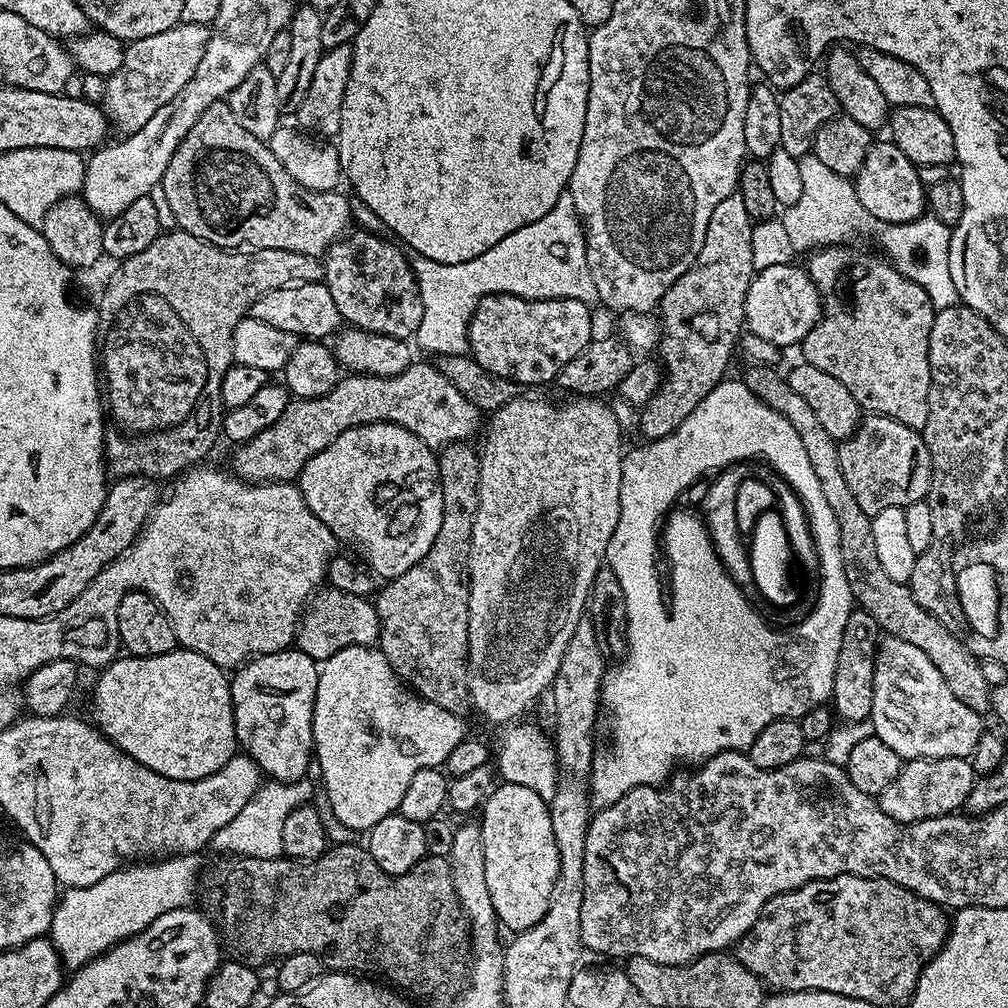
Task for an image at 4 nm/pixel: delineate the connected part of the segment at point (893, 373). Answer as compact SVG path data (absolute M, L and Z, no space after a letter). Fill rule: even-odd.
M856 246L817 248L807 257L807 260L809 259L808 264L806 263L808 277L816 284L816 288L822 297L822 315L820 321L810 330L810 334L806 334L803 338L803 363L818 366L818 370L826 370L826 374L834 374L834 378L838 378L838 382L842 382L842 386L846 386L846 390L850 390L850 394L854 394L854 402L858 402L858 406L865 413L873 416L889 416L898 422L902 422L902 426L922 430L926 426L926 414L930 414L930 406L928 405L928 399L930 398L928 343L930 342L930 330L934 326L937 309L932 307L926 290L922 290L922 286L918 286L918 282L903 276L895 266L888 263L887 259L881 258L879 255L876 255L877 257L871 256L870 253L863 252L860 248L852 247Z

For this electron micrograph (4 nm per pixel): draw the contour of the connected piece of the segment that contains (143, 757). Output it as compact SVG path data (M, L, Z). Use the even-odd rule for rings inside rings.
M177 647L175 652L153 656L121 655L99 673L92 688L92 716L90 720L102 735L130 754L142 766L175 780L206 778L232 756L237 755L236 727L232 709L232 685L225 669L210 658Z

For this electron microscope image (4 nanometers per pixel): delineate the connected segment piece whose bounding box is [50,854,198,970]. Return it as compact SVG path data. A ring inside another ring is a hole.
M170 856L155 862L132 862L114 874L106 874L94 886L67 889L52 915L50 939L65 969L75 970L109 952L122 940L146 930L154 918L175 908L191 905L198 888L197 857Z

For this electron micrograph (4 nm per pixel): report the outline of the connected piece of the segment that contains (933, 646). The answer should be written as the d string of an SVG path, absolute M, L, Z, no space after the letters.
M759 362L753 363L751 366L753 368L748 373L743 373L744 385L762 402L766 402L771 408L778 410L778 414L782 414L782 418L786 418L786 422L790 422L790 426L794 426L794 431L798 433L798 439L802 441L806 455L810 458L810 467L814 469L814 474L822 485L822 494L830 505L830 510L834 510L834 519L838 522L838 534L842 534L842 566L846 570L846 582L850 582L853 601L863 611L868 612L870 618L874 618L874 622L878 622L881 633L894 638L902 638L902 642L910 642L910 646L918 646L918 650L922 650L922 654L926 654L926 658L930 658L930 662L934 662L934 666L938 666L938 674L942 674L942 678L946 678L946 686L950 686L950 690L953 692L954 698L958 698L958 702L966 702L966 706L970 706L970 710L975 712L987 713L992 707L992 688L982 675L980 657L974 655L953 632L946 630L946 626L942 626L942 622L938 622L938 618L934 618L934 614L927 612L912 597L912 589L908 584L894 582L894 578L889 578L886 570L882 570L882 565L878 563L878 553L874 550L872 517L866 514L866 510L862 510L862 506L858 506L854 494L850 494L850 485L846 483L846 478L842 474L840 445L837 440L830 438L830 434L826 434L826 430L818 423L814 410L810 410L808 403L799 394L794 394L794 390L790 390L787 379L781 373L779 376L775 367L765 366Z

